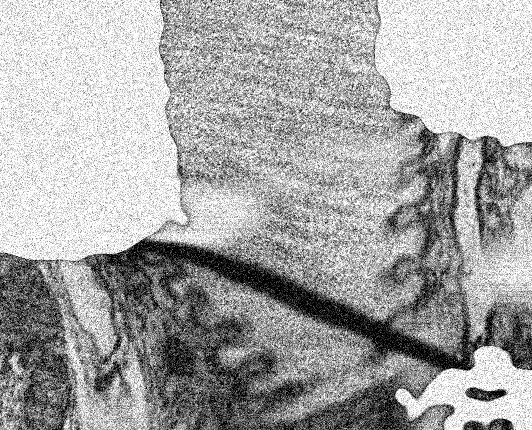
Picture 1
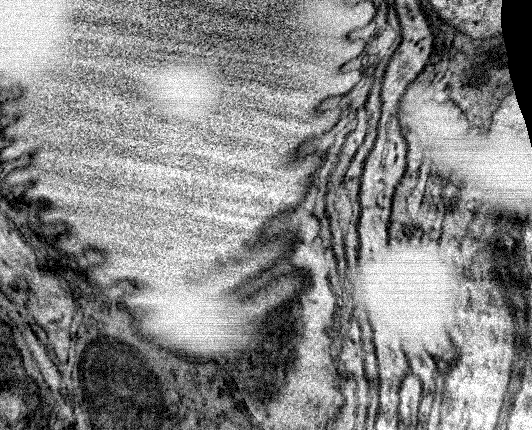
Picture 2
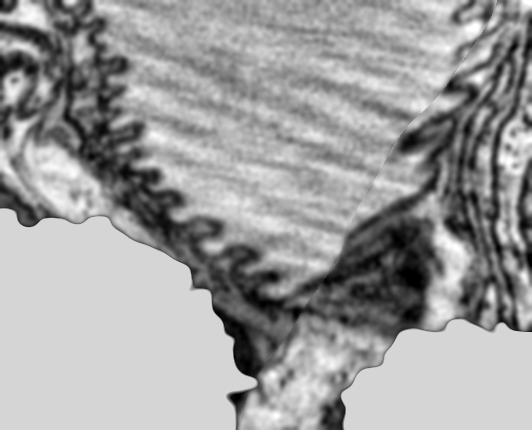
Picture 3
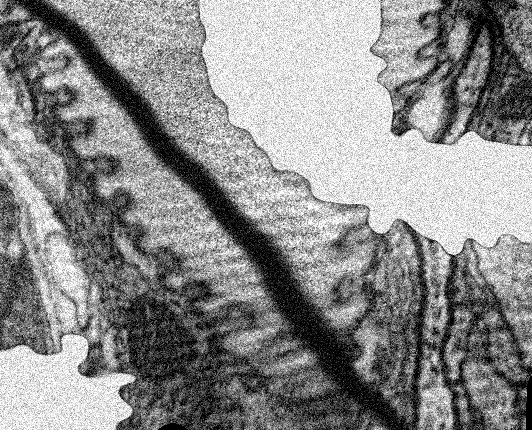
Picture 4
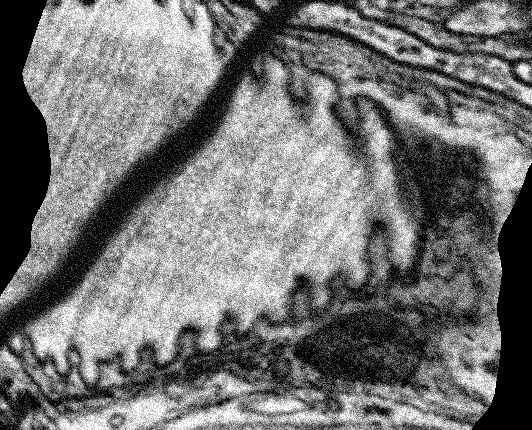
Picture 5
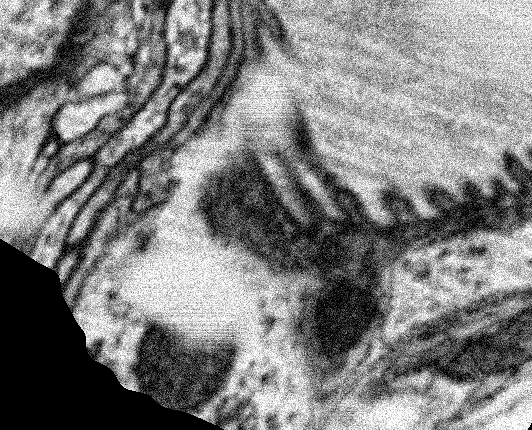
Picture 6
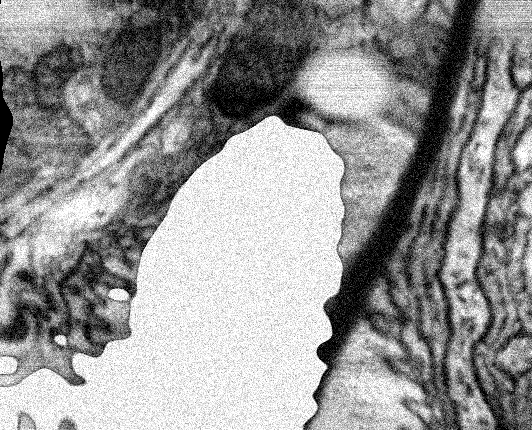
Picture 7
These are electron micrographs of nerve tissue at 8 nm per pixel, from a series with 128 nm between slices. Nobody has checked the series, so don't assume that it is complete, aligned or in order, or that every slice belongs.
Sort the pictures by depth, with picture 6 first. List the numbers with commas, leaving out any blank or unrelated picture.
6, 3, 2, 7, 5, 4, 1

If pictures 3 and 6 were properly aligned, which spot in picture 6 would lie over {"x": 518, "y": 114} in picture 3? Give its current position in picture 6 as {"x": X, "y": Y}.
{"x": 200, "y": 5}

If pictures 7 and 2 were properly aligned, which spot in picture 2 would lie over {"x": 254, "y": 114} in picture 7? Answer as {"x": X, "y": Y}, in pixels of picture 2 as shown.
{"x": 126, "y": 346}

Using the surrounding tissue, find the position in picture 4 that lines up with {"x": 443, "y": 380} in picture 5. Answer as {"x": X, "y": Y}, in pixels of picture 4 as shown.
{"x": 156, "y": 413}

